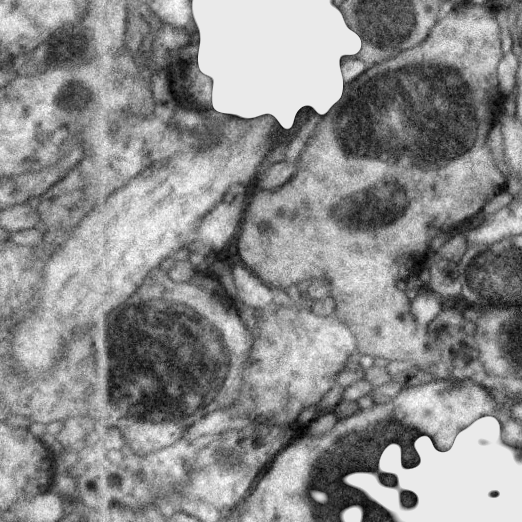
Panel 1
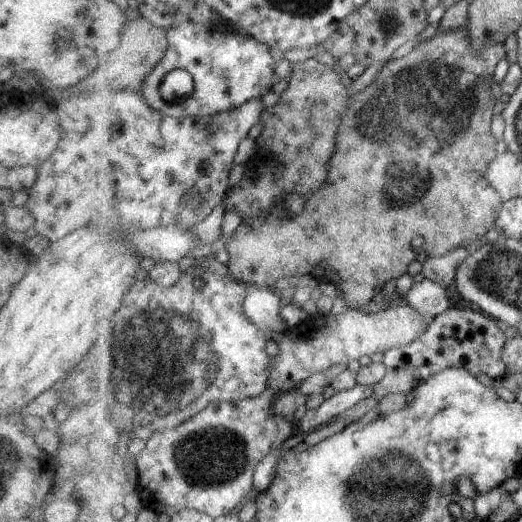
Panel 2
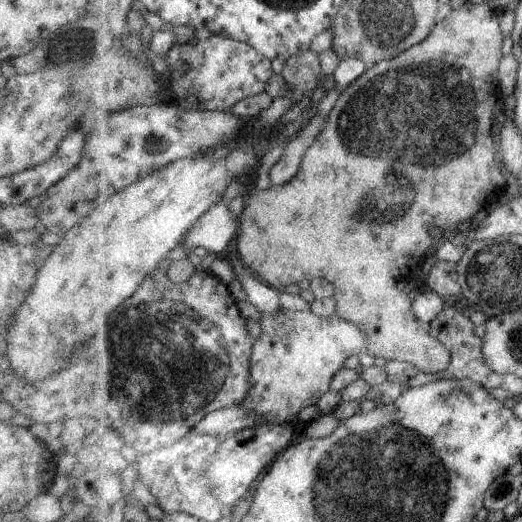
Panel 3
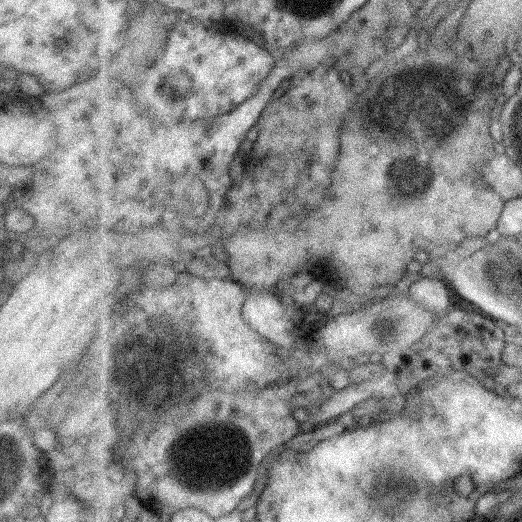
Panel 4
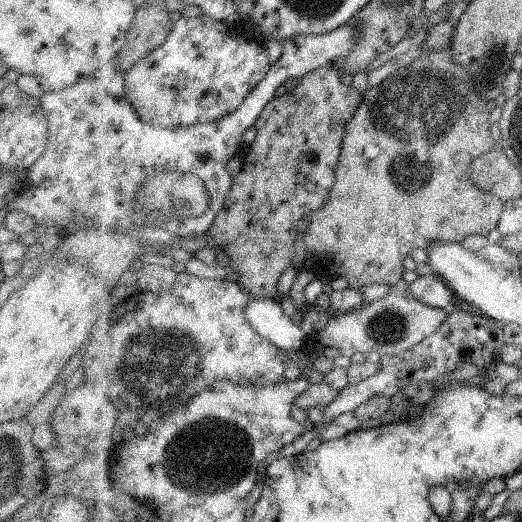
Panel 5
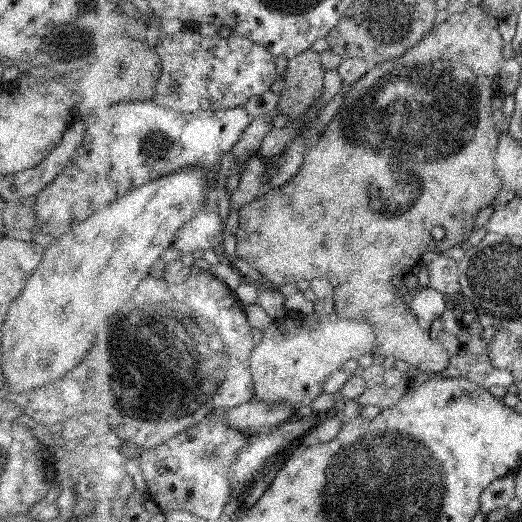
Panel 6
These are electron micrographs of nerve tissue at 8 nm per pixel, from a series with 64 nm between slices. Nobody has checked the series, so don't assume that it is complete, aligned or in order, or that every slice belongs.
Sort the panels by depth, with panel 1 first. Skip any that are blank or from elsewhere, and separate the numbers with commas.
1, 3, 6, 2, 4, 5

